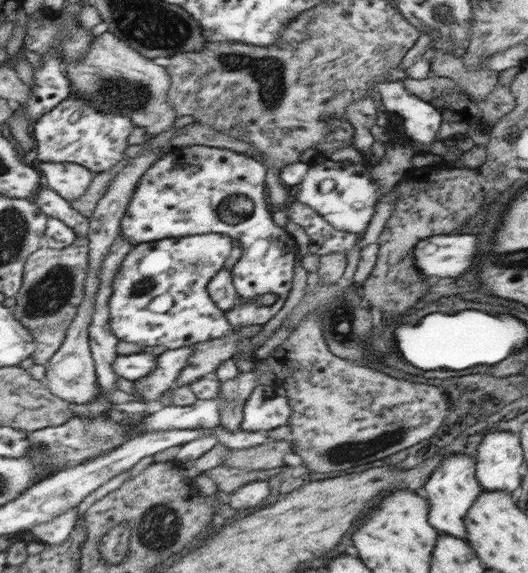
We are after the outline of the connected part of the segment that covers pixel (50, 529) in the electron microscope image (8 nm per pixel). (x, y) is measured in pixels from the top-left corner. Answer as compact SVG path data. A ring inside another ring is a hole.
M78 506L68 510L66 514L59 516L56 521L40 524L36 528L24 530L18 533L18 536L23 536L23 533L32 534L36 540L40 542L54 544L54 546L64 545L70 536L75 532L76 526L79 524L80 514L78 514Z

